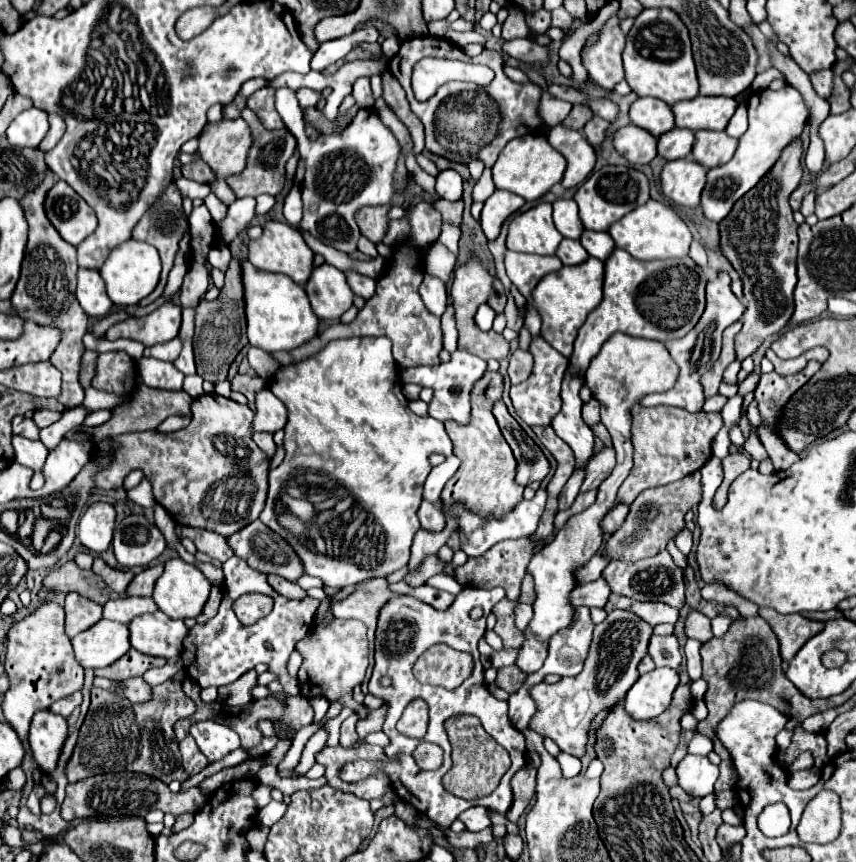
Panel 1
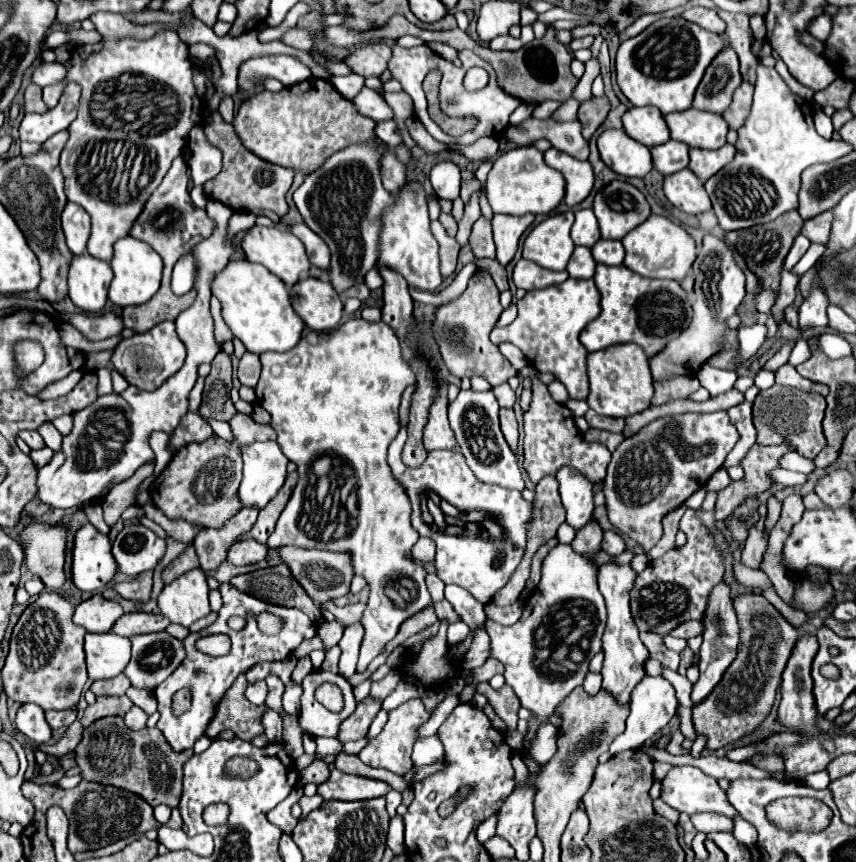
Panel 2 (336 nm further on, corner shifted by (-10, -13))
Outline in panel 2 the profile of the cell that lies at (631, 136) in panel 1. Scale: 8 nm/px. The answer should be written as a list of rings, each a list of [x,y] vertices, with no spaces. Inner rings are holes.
[[[604,130],[598,136],[602,162],[620,176],[644,178],[652,170],[650,148],[626,136],[624,130]]]

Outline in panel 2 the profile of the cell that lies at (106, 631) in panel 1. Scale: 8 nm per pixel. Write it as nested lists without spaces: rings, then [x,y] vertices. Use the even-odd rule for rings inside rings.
[[[88,632],[84,650],[86,650],[88,678],[92,682],[122,674],[130,660],[130,640],[114,632],[108,634]]]

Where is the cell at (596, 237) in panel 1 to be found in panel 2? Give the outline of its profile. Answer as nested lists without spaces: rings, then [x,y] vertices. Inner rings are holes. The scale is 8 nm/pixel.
[[[598,240],[598,244],[592,246],[592,256],[598,264],[618,266],[624,260],[624,248],[620,240]]]

